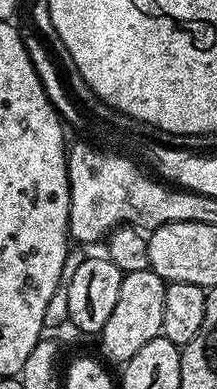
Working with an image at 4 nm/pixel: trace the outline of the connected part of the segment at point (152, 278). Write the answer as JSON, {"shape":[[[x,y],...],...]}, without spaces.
{"shape":[[[150,269],[127,272],[118,293],[118,302],[115,303],[106,325],[98,333],[100,347],[104,350],[103,358],[109,364],[123,365],[132,360],[134,353],[138,353],[138,349],[142,349],[146,341],[161,338],[162,308],[165,305],[166,284],[162,277],[158,277],[158,273]]]}

